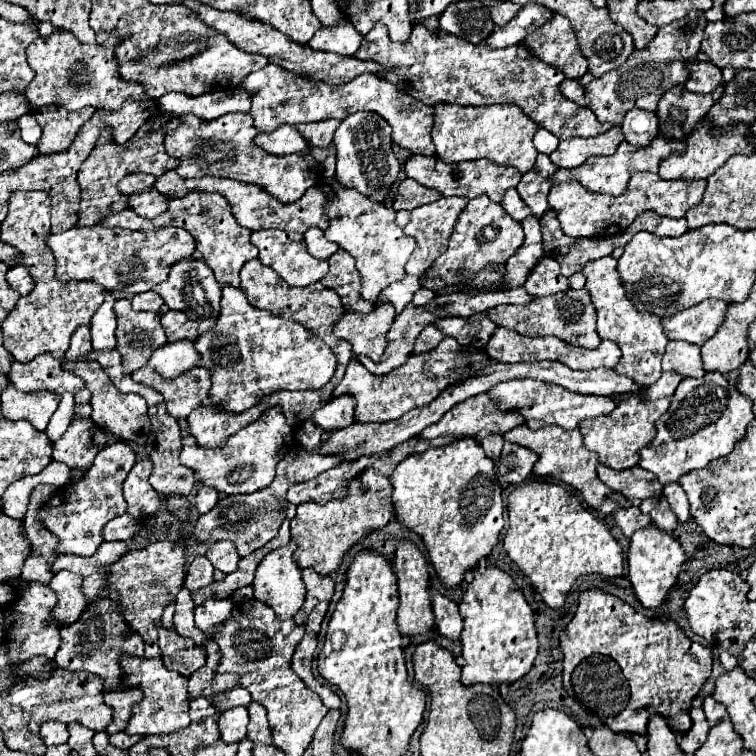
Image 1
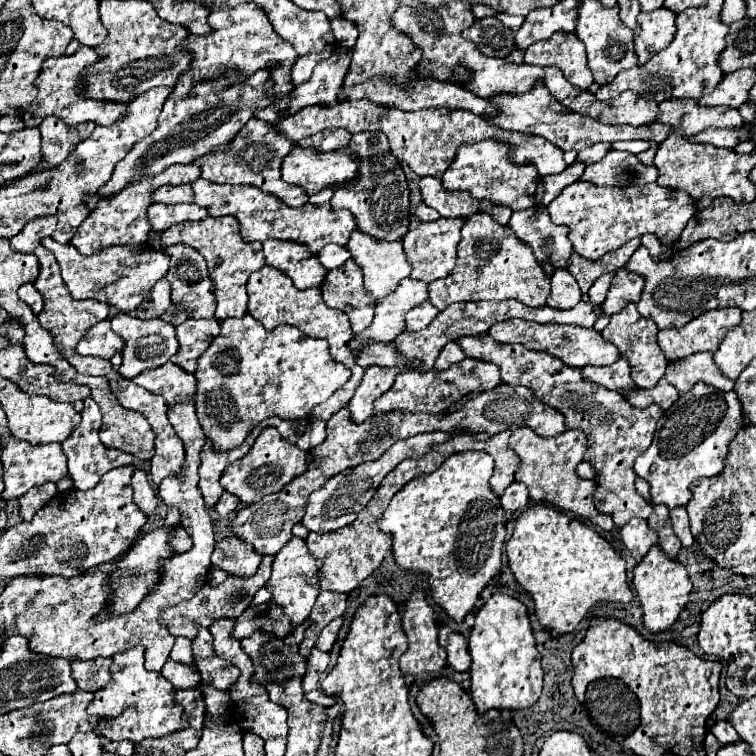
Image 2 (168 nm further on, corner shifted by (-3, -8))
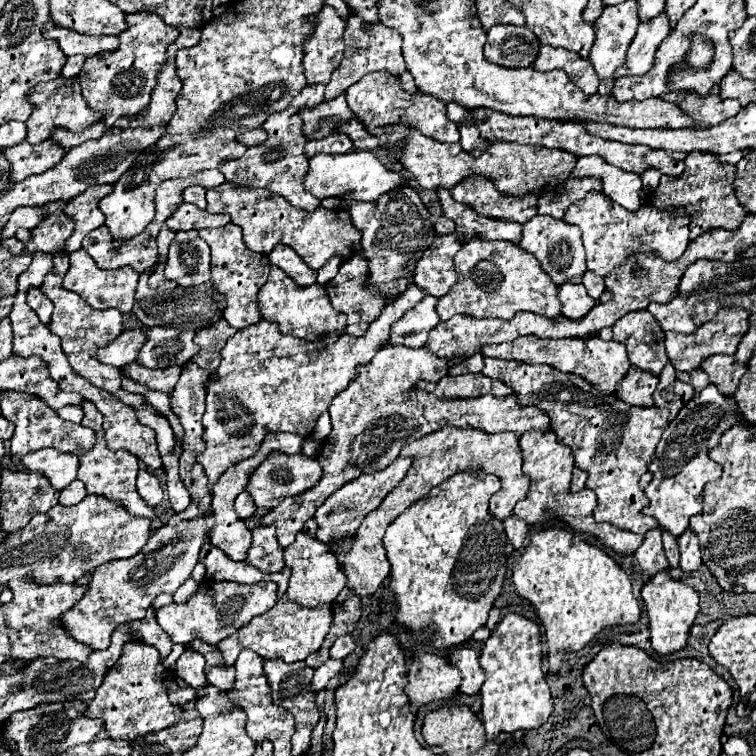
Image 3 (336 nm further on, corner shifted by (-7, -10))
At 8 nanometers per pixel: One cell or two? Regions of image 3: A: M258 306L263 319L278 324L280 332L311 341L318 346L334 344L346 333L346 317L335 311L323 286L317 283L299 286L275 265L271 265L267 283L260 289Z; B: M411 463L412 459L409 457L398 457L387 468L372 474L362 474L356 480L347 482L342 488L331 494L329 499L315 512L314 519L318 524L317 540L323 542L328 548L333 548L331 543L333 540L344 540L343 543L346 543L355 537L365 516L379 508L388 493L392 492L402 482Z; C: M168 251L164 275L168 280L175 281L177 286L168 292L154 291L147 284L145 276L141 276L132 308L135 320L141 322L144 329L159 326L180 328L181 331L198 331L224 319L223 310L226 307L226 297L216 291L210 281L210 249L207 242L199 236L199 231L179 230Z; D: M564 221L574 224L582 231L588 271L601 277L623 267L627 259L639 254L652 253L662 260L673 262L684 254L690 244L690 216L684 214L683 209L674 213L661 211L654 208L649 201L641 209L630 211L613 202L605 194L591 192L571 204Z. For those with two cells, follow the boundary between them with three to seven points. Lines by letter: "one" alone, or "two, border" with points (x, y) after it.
A: one
B: one
C: two, border (209, 281), (187, 287), (177, 285)
D: one

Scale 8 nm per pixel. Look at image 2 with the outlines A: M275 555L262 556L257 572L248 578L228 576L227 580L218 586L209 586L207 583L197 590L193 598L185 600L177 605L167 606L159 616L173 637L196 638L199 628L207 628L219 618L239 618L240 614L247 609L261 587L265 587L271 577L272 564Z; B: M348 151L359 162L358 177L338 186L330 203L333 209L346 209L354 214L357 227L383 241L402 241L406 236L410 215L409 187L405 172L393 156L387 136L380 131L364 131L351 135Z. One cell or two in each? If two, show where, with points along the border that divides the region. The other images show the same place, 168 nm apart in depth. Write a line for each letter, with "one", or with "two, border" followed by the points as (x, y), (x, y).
A: one
B: one

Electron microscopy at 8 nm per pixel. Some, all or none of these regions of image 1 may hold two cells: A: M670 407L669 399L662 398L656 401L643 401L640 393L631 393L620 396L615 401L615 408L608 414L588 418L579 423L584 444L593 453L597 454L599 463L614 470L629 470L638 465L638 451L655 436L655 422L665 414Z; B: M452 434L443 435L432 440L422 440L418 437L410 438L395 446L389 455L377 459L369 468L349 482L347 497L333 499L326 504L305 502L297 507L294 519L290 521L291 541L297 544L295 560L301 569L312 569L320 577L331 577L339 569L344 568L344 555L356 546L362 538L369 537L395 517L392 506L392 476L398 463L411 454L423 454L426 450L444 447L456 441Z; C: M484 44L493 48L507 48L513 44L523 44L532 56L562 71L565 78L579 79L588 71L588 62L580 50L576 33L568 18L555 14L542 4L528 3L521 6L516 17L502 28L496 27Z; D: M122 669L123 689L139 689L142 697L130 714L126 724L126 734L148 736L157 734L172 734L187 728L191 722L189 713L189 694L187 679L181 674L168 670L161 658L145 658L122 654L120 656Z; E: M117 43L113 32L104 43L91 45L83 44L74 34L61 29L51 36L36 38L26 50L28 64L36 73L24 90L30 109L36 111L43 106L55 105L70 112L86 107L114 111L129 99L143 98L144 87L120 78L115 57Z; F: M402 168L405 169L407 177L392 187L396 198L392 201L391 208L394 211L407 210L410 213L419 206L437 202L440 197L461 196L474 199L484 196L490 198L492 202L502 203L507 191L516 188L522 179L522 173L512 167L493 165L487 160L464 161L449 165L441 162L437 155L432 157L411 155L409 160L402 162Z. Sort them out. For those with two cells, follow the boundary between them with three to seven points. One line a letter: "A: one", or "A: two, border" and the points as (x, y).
A: one
B: one
C: two, border (555, 15), (534, 32), (530, 33), (522, 43)
D: one
E: one
F: two, border (406, 177), (411, 177), (421, 185), (434, 189), (441, 196)

